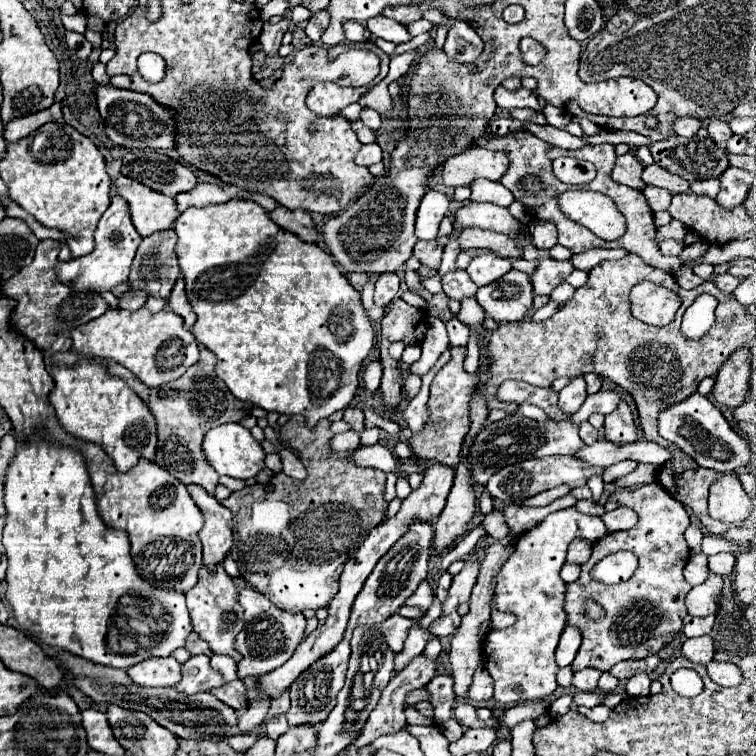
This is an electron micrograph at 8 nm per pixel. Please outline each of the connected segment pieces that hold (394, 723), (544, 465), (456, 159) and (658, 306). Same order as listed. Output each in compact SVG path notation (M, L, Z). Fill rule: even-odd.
M419 654L419 656L413 658L403 670L399 670L399 672L391 678L391 682L387 684L387 688L383 690L379 704L377 704L375 710L371 712L371 716L369 716L369 720L367 720L367 724L365 724L365 728L363 728L363 732L361 732L361 736L359 736L359 740L355 740L355 744L351 744L351 748L363 748L363 746L371 744L375 738L383 736L383 734L393 734L393 732L405 728L405 724L407 724L407 722L405 722L405 696L407 696L409 692L413 692L415 688L423 688L423 686L437 674L439 666L441 666L439 658L429 660L429 658L425 658L423 654Z
M547 456L547 458L535 458L535 460L525 460L525 462L517 462L511 466L501 468L499 472L495 472L489 482L487 482L487 490L493 498L505 502L505 504L517 504L525 498L529 498L531 494L539 494L543 490L567 484L567 486L585 486L587 480L591 476L603 476L605 468L597 468L591 466L583 460L575 460L571 456Z
M475 146L469 148L469 152L453 156L443 166L443 184L449 188L459 188L471 186L471 182L477 178L501 180L501 176L507 172L507 164L509 160L503 152Z
M644 280L631 288L631 314L651 326L667 326L673 322L681 298L675 292Z

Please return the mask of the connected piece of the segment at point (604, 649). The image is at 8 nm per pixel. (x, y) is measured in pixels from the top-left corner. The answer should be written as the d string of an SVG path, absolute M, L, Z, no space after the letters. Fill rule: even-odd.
M659 482L645 484L633 490L617 490L611 500L621 506L629 506L639 514L635 528L627 532L613 532L593 546L593 554L587 564L581 566L581 578L567 584L567 624L573 624L583 634L583 644L571 664L573 672L583 668L597 668L609 672L617 662L623 660L643 660L653 650L661 650L679 634L685 618L685 596L691 584L683 578L683 566L689 560L689 546L683 536L689 526L689 514L683 504L679 504ZM615 550L631 550L639 558L639 568L635 574L617 586L607 586L591 576L591 568ZM593 600L603 606L605 616L591 620L585 616L585 604Z

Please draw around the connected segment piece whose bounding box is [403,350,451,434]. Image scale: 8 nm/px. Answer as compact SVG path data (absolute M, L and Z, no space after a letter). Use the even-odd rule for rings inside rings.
M445 350L445 352L439 356L439 360L435 362L435 366L423 376L423 384L421 384L419 394L417 394L417 396L409 402L409 406L403 410L403 418L405 418L405 422L407 422L407 426L409 426L409 430L411 430L413 434L421 432L421 430L425 428L425 424L429 422L429 412L427 412L429 386L431 386L433 376L449 362L449 358L451 358L451 354L449 354L449 350Z

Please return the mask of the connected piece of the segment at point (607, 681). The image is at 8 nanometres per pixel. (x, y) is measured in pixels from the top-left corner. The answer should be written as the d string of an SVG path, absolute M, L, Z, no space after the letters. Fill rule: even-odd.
M601 674L601 678L599 678L601 692L613 692L617 686L619 686L619 680L613 674Z

